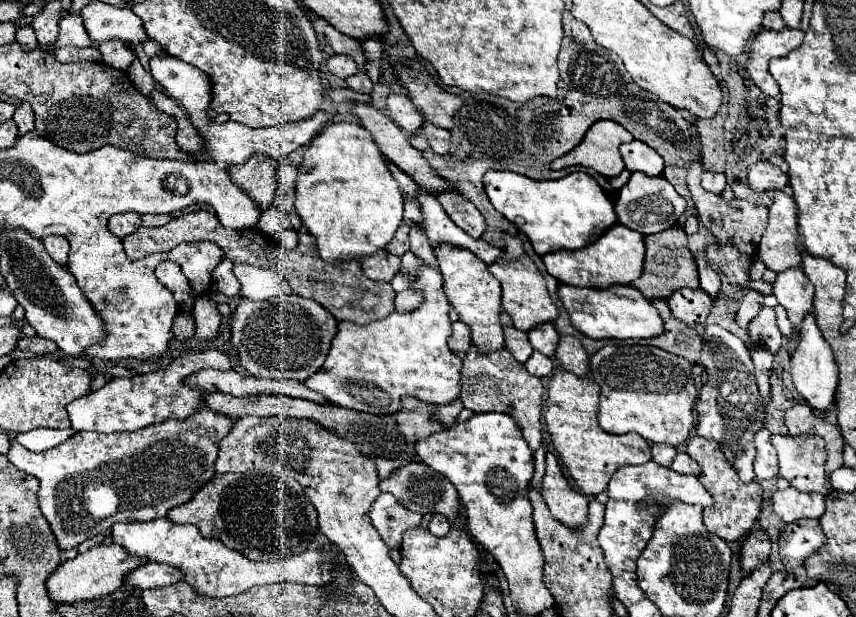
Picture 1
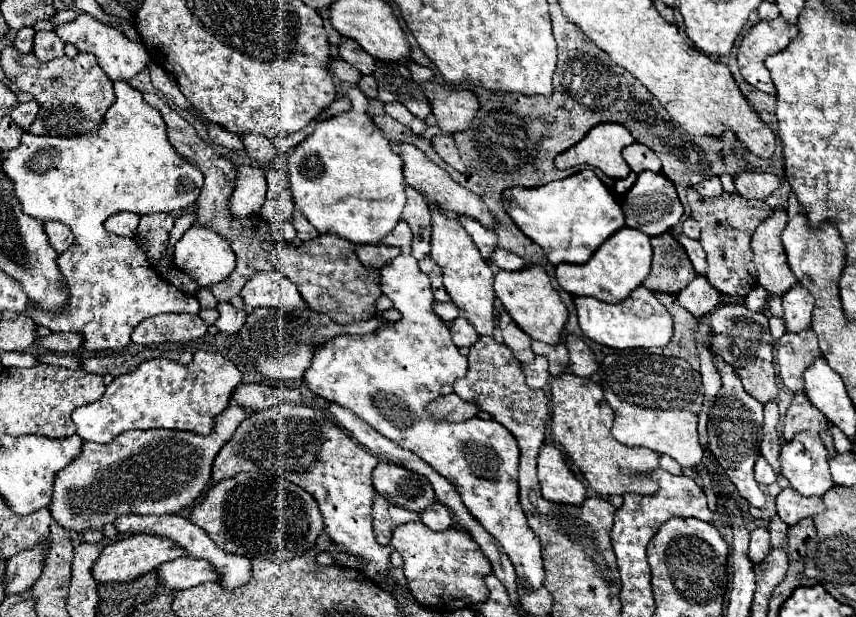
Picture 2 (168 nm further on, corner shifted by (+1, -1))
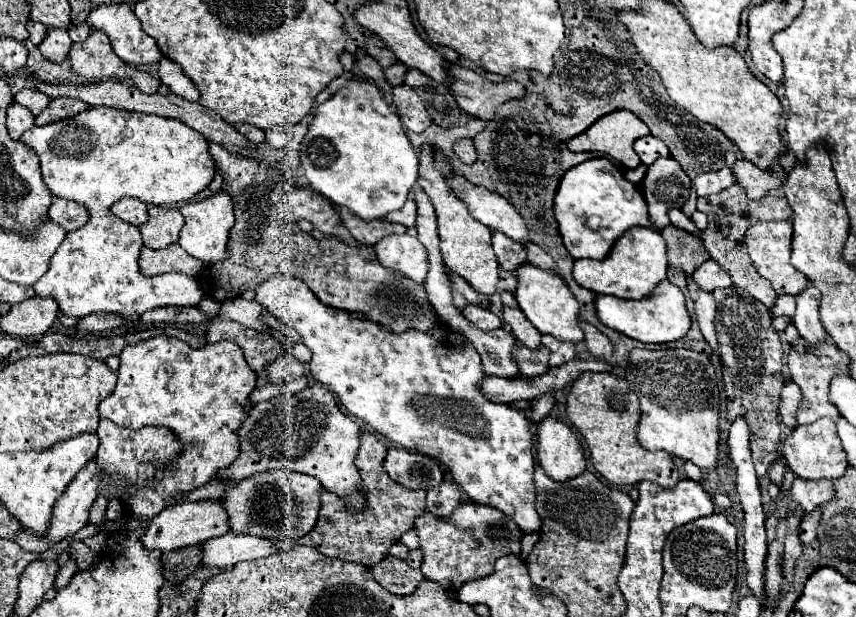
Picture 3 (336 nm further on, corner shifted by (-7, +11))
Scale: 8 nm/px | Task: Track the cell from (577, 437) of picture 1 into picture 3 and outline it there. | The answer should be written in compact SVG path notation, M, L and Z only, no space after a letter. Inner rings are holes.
M584 374L576 380L568 394L566 414L576 430L584 436L590 460L598 474L616 486L640 484L642 480L656 482L662 488L672 488L680 480L680 472L674 470L674 460L668 454L648 452L640 446L636 438L636 428L640 420L640 402L634 392L626 390L628 384L612 374L602 374L600 380L592 380L592 374ZM626 396L626 398L624 398Z

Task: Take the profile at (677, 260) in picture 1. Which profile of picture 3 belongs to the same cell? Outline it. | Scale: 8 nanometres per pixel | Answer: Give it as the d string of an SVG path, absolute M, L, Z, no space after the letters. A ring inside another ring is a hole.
M666 226L662 230L662 236L668 244L668 262L670 266L680 268L682 272L686 272L688 276L700 266L704 264L710 254L704 248L704 242L700 236L694 236L686 230L680 230L676 226Z

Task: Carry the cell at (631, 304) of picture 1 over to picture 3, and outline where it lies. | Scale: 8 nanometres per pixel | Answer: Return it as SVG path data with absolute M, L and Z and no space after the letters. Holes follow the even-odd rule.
M668 280L660 282L656 290L642 300L620 300L614 296L598 296L596 298L596 310L598 318L612 330L618 330L634 340L640 340L644 344L648 342L672 342L686 336L690 330L690 314L684 304L684 294L678 286L670 284Z

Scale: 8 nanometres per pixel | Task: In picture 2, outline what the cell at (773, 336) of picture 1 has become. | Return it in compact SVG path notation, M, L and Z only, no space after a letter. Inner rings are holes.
M726 304L720 306L712 314L712 350L716 350L728 364L736 366L736 372L740 374L744 388L758 398L760 402L776 400L778 388L776 388L776 374L772 364L772 350L774 350L774 338L768 328L768 318L764 314L754 314L746 306Z

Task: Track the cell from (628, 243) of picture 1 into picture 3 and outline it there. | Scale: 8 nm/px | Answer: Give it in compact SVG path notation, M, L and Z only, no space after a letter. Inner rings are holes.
M634 226L630 228L610 250L604 260L576 260L574 264L574 280L596 292L610 294L624 300L640 300L654 292L654 288L666 280L668 260L666 260L666 242L660 232Z

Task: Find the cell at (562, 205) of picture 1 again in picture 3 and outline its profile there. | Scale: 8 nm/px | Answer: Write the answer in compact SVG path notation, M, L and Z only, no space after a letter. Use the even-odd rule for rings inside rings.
M608 158L586 160L564 174L554 198L554 210L564 246L574 258L606 258L614 242L632 226L660 230L650 222L648 206L640 190Z

